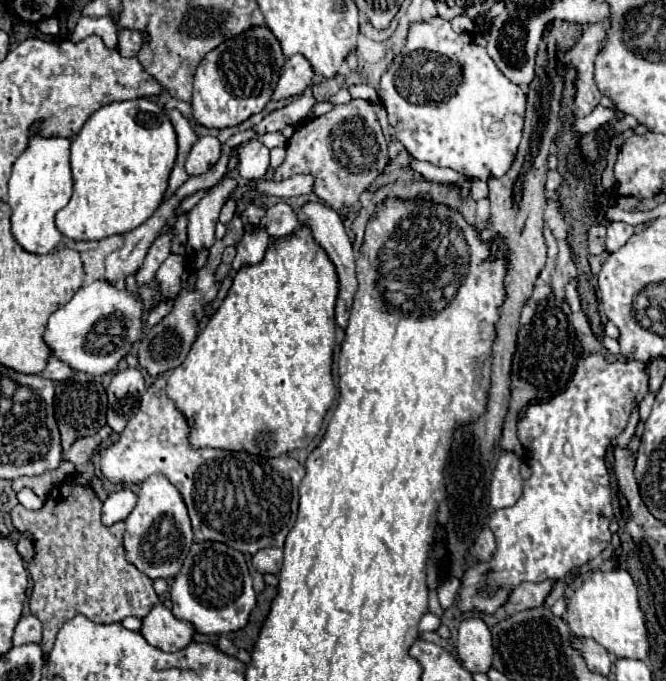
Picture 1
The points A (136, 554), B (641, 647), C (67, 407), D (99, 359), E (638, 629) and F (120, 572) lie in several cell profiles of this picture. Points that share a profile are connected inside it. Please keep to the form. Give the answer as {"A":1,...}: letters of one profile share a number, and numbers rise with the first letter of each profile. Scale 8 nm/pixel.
{"A":1,"B":2,"C":3,"D":4,"E":2,"F":5}

